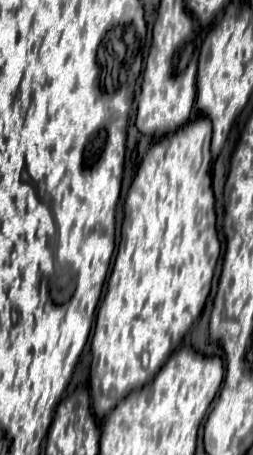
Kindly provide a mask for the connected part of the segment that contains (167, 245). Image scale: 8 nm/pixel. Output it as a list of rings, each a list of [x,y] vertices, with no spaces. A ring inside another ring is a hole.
[[[196,117],[172,135],[164,135],[160,141],[150,145],[146,151],[136,177],[128,189],[124,201],[122,235],[118,245],[118,255],[108,279],[108,291],[100,303],[94,337],[92,337],[92,365],[90,365],[90,393],[92,407],[98,417],[108,415],[112,407],[132,389],[140,389],[156,371],[164,365],[164,359],[182,343],[190,325],[200,315],[204,301],[210,293],[210,283],[214,277],[214,267],[218,255],[206,255],[204,247],[198,243],[198,201],[204,193],[204,185],[210,185],[210,137],[212,125],[208,117]],[[148,351],[150,363],[144,369],[140,365],[140,355]]]

